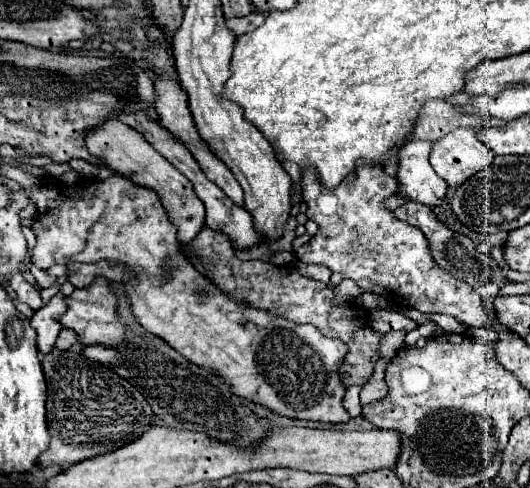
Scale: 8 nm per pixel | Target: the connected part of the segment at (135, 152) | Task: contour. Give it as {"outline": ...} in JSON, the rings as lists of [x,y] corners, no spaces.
{"outline":[[[106,119],[100,127],[94,127],[92,131],[88,131],[84,135],[84,141],[86,141],[90,155],[104,161],[106,167],[110,167],[112,171],[130,179],[134,185],[156,191],[160,201],[164,203],[166,213],[170,215],[170,221],[178,229],[180,245],[182,247],[192,245],[194,237],[198,235],[198,231],[202,229],[204,219],[206,219],[204,203],[194,193],[192,183],[176,167],[172,167],[172,163],[168,163],[168,159],[164,159],[138,131],[134,131],[132,127],[128,127],[126,123],[122,123],[118,119]]]}

